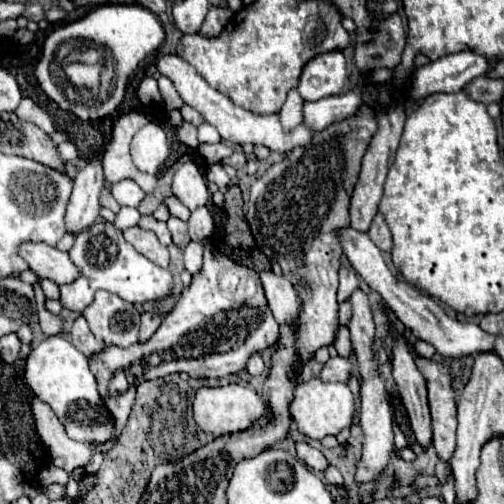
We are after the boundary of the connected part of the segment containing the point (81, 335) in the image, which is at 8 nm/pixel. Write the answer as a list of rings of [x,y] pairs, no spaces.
[[[78,316],[78,318],[74,320],[70,336],[72,336],[72,344],[74,344],[82,354],[86,354],[86,356],[96,354],[96,352],[100,352],[100,350],[104,348],[104,342],[100,342],[98,338],[94,338],[94,334],[90,332],[84,316]]]

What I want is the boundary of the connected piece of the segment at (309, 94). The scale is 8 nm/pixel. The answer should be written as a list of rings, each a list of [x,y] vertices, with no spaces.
[[[342,51],[318,54],[316,58],[312,58],[312,62],[306,62],[300,74],[298,92],[304,100],[314,102],[326,96],[340,94],[346,78],[346,58]]]

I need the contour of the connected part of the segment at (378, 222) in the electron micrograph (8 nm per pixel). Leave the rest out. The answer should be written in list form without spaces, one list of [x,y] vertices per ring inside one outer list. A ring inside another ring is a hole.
[[[376,214],[376,218],[372,220],[372,226],[370,226],[370,230],[368,230],[368,236],[372,238],[372,242],[374,242],[380,250],[390,252],[390,248],[392,248],[392,234],[390,234],[390,228],[388,228],[388,224],[384,222],[382,214]]]

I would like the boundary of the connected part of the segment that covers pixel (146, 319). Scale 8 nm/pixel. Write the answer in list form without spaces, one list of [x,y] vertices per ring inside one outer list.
[[[144,312],[142,314],[142,324],[140,324],[140,342],[146,342],[160,326],[162,316],[152,314],[152,312]]]

